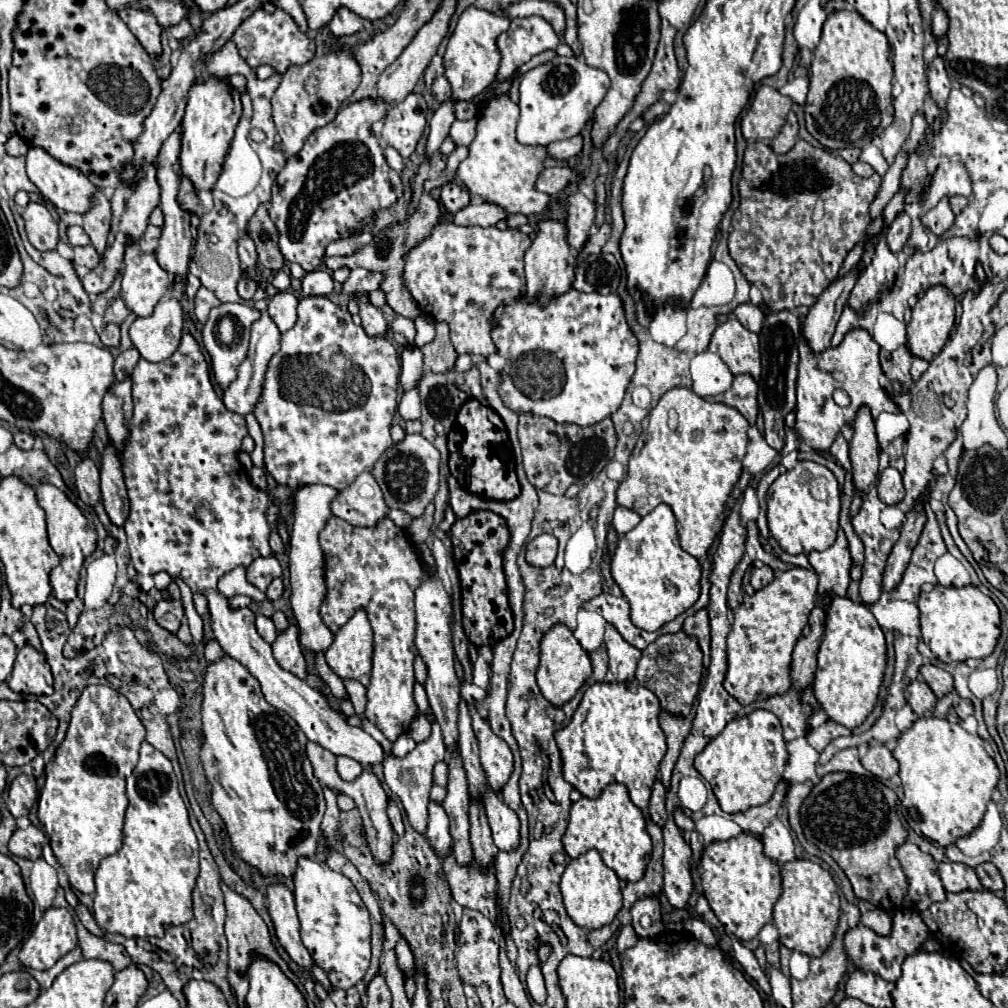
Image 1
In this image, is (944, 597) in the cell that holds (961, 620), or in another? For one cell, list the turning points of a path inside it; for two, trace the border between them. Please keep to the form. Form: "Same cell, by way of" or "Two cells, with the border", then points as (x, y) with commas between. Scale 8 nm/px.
Same cell, by way of (954, 608)

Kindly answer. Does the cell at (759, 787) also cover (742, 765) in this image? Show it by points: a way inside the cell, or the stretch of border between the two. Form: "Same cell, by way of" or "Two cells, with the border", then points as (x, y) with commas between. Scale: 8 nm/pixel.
Same cell, by way of (751, 776)

